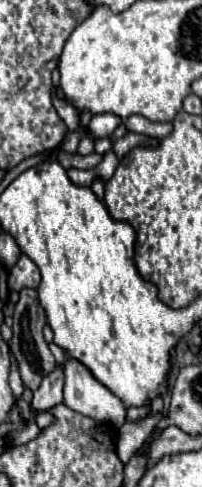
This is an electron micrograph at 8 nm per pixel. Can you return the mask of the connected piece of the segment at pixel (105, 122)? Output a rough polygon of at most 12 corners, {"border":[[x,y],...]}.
{"border":[[94,114],[90,138],[110,136],[122,118],[116,114]]}

